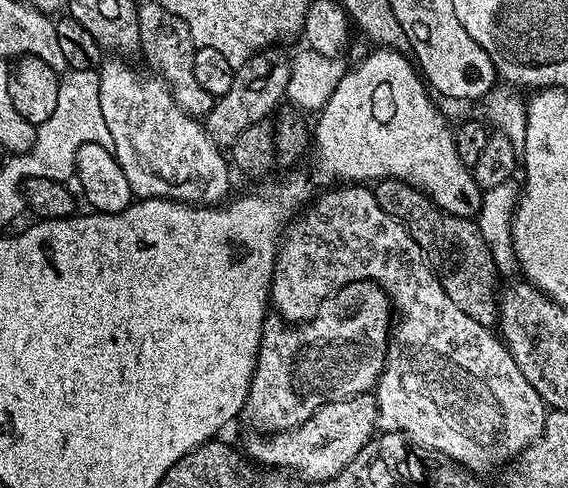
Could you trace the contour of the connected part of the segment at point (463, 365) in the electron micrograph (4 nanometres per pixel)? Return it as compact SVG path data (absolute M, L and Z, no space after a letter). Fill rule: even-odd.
M339 186L334 190L324 192L327 192L324 196L316 195L314 197L313 203L306 209L308 212L304 216L297 217L298 215L296 215L290 221L289 227L282 237L279 245L279 256L275 259L275 276L271 279L270 303L273 305L274 311L290 325L301 324L312 320L318 314L321 304L334 296L335 293L340 292L344 284L374 282L381 286L383 291L387 293L392 305L398 311L399 308L403 311L403 321L399 324L399 332L403 336L392 335L390 337L389 351L385 356L383 373L379 376L379 382L373 389L375 405L379 408L378 427L383 432L401 432L414 443L430 448L432 452L438 452L441 456L447 456L467 470L495 468L498 464L504 463L503 465L506 465L518 458L543 432L549 408L548 405L543 403L543 399L537 394L537 390L533 390L533 386L529 386L529 382L525 382L525 374L521 374L521 370L517 370L517 362L513 362L513 354L509 354L507 345L492 329L481 326L481 322L473 322L473 318L469 318L469 314L465 314L465 310L460 310L454 304L453 298L449 298L449 294L445 294L438 276L435 275L435 269L425 259L425 254L417 246L417 242L407 233L407 229L399 221L393 219L389 214L385 214L385 210L381 210L375 193L370 187Z

